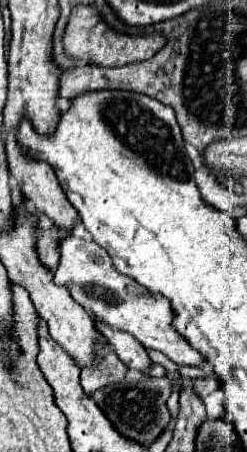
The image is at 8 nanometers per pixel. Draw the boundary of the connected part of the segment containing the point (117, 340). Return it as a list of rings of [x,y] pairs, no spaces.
[[[95,320],[95,322],[97,322],[99,332],[105,336],[105,340],[113,346],[113,350],[119,354],[119,358],[121,358],[129,368],[139,370],[139,372],[145,374],[145,372],[153,366],[153,362],[149,360],[145,348],[143,348],[133,336],[127,336],[125,332],[115,332],[115,330],[107,328],[107,324],[103,324],[103,322],[99,322],[99,320]]]

